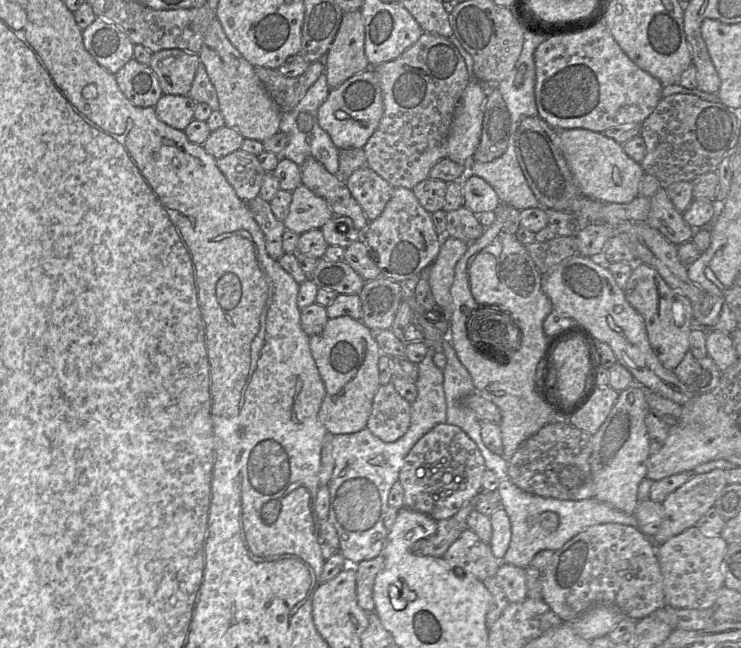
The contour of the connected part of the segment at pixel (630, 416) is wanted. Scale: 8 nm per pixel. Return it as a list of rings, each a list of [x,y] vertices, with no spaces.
[[[634,383],[620,392],[611,412],[592,437],[590,468],[594,484],[594,499],[607,503],[626,514],[633,514],[639,502],[637,490],[646,477],[650,456],[649,437],[645,424],[650,412],[646,390]]]

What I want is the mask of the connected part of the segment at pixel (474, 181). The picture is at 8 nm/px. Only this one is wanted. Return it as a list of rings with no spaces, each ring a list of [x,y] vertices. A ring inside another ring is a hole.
[[[467,174],[463,179],[463,205],[478,215],[495,211],[500,199],[495,190],[481,177]]]

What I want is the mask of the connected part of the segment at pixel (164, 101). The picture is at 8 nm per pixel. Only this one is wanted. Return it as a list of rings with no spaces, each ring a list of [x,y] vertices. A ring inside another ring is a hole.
[[[164,94],[154,106],[159,119],[167,125],[185,130],[194,119],[194,111],[197,102],[188,95]]]

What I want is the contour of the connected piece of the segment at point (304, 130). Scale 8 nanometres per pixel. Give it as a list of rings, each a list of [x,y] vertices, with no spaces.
[[[323,72],[308,89],[301,101],[291,111],[282,113],[279,128],[280,132],[287,135],[288,144],[279,157],[289,159],[300,167],[305,159],[311,156],[319,161],[330,174],[337,175],[339,149],[334,145],[327,132],[320,127],[317,117],[318,109],[327,99],[329,91],[327,78]]]

